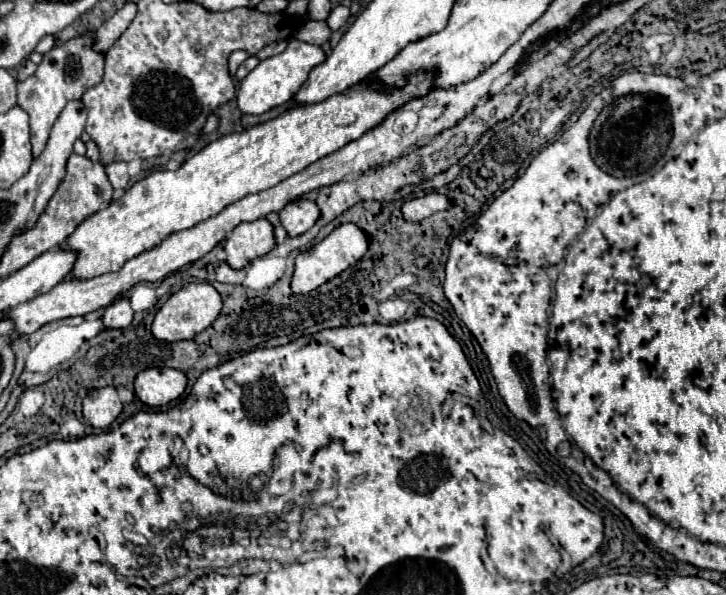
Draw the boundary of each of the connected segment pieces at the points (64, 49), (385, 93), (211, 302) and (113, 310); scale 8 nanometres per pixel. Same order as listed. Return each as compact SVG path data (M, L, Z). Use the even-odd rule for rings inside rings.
M85 34L85 36L73 38L73 40L67 40L63 46L51 48L43 56L43 62L37 66L37 72L17 84L17 104L31 118L33 158L37 158L43 152L49 132L51 132L57 116L67 106L67 102L81 100L81 96L89 88L97 86L103 80L103 54L93 52L91 44L93 44L91 34Z
M437 70L407 76L405 86L381 88L377 80L363 80L341 94L319 104L295 106L281 116L251 126L249 130L227 134L207 144L179 170L159 170L125 190L123 198L89 216L67 238L65 248L79 252L71 276L91 278L119 270L129 258L155 248L169 234L193 228L195 224L219 214L227 204L247 194L267 190L281 180L301 172L319 158L337 152L357 140L367 130L379 126L391 112L433 90Z
M193 282L185 284L179 292L171 294L169 300L159 308L155 314L155 320L151 324L151 332L157 340L163 342L179 342L179 340L191 340L199 332L203 332L221 312L221 296L219 292L207 284L207 282Z
M119 298L111 306L105 308L105 314L103 314L105 328L113 328L113 330L127 328L131 324L131 320L133 320L133 310L131 310L127 298Z

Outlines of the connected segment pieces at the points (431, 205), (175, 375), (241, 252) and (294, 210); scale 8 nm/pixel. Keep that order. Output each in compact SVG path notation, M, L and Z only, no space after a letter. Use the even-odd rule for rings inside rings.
M427 194L427 196L415 198L407 204L403 204L403 216L407 216L407 220L411 220L411 222L417 222L439 210L447 210L449 206L451 206L449 198L445 198L441 194Z
M147 368L135 378L137 398L151 408L167 406L171 400L177 400L185 392L185 386L185 374L173 368Z
M259 218L255 222L243 222L225 238L227 264L235 270L241 270L253 258L271 252L273 246L273 226L265 218Z
M293 200L279 212L281 224L289 236L301 236L307 232L319 218L319 208L311 200Z

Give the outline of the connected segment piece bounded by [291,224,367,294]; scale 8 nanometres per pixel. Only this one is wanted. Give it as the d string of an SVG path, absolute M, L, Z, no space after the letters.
M355 224L337 226L325 240L317 242L315 246L311 246L309 250L303 250L297 256L295 274L291 278L291 292L293 294L307 294L307 292L319 288L327 280L335 278L343 270L347 270L353 264L357 264L363 258L365 252L367 252L367 236L365 236L363 230L359 230Z

